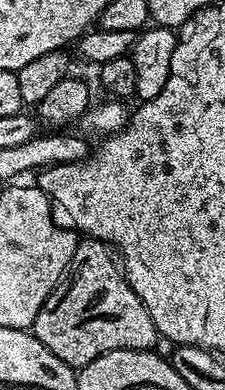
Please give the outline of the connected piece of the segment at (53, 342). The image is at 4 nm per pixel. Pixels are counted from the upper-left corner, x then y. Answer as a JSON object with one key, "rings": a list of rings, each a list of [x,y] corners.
{"rings":[[[84,238],[77,243],[74,250],[74,258],[70,262],[64,278],[51,294],[46,298],[42,310],[38,310],[38,318],[30,329],[36,336],[62,362],[66,362],[74,370],[84,368],[94,358],[98,358],[107,352],[114,350],[152,350],[157,347],[158,333],[146,306],[142,306],[142,298],[134,294],[134,290],[128,285],[127,275],[122,271],[121,265],[114,259],[109,245],[102,240]]]}

